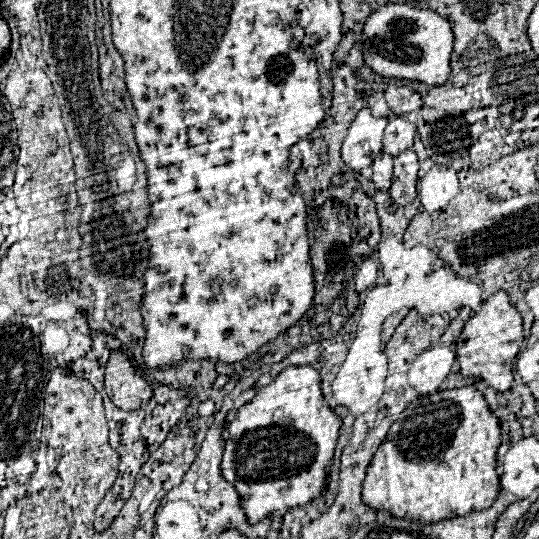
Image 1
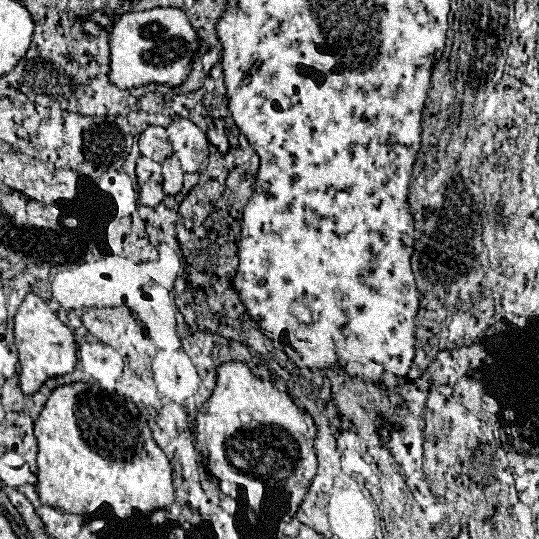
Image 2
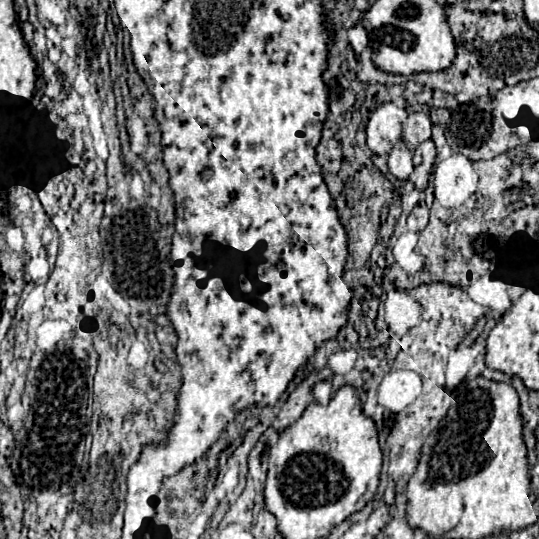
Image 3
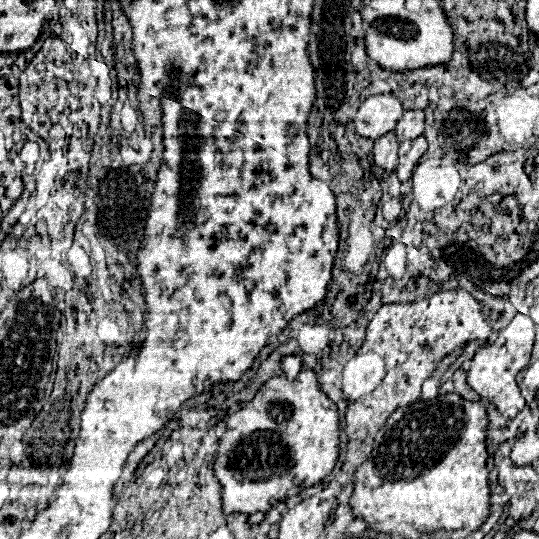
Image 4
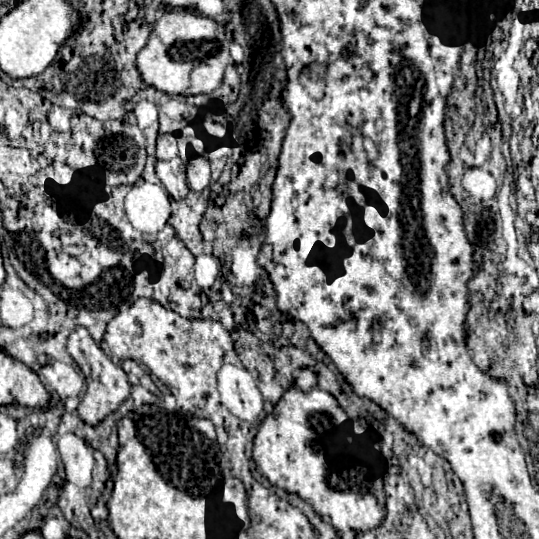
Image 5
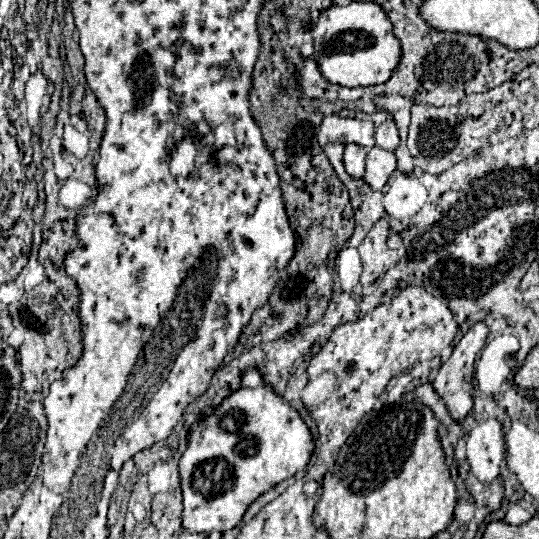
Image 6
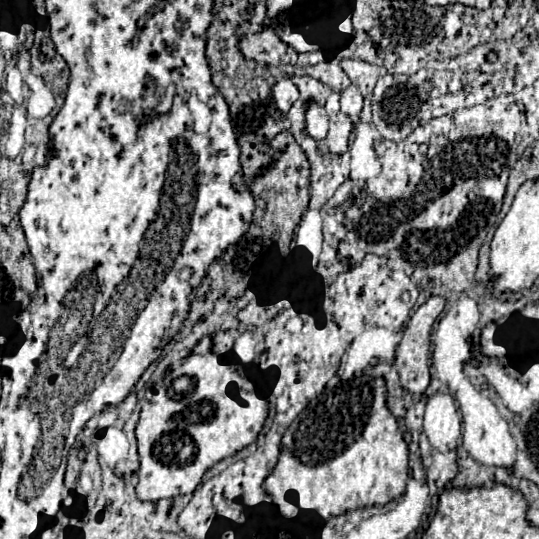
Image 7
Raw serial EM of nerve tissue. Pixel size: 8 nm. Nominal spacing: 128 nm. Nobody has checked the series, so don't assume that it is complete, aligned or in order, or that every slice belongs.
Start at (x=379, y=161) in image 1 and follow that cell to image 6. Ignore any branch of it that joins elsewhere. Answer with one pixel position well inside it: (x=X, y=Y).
(x=354, y=155)

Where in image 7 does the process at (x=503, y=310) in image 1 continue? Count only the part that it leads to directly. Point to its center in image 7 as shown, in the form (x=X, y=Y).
(x=411, y=354)

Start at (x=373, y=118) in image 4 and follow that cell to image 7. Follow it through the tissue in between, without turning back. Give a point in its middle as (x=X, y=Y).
(x=284, y=94)

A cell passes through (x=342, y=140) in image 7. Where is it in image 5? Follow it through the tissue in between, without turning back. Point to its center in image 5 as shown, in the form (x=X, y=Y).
(x=171, y=173)

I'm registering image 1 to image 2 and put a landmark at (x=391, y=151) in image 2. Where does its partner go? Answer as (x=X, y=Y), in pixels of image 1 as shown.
(x=157, y=145)

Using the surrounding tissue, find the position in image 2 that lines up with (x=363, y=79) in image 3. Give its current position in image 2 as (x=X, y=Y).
(x=210, y=91)

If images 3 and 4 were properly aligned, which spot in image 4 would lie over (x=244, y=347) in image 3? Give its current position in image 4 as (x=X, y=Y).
(x=222, y=313)

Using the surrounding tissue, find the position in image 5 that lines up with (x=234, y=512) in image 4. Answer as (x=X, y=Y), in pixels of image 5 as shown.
(x=354, y=527)

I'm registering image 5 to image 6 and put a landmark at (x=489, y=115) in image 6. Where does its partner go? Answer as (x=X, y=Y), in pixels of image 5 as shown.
(x=65, y=130)

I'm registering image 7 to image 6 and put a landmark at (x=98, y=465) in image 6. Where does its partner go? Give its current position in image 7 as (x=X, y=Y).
(x=60, y=427)

